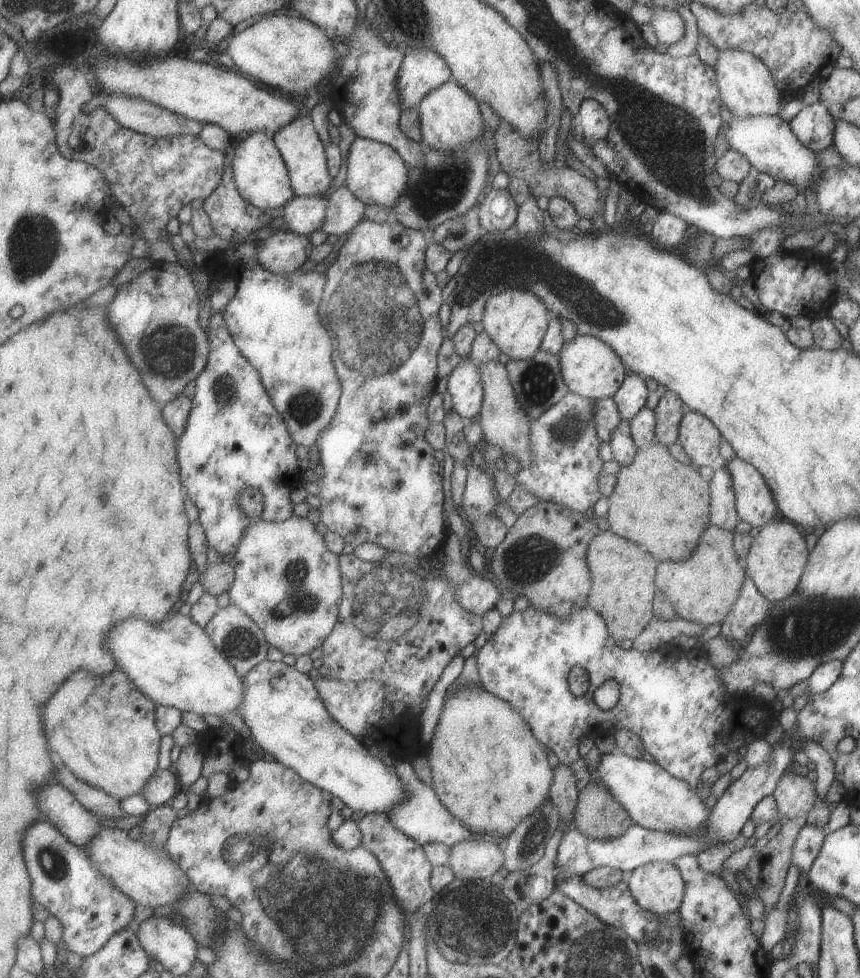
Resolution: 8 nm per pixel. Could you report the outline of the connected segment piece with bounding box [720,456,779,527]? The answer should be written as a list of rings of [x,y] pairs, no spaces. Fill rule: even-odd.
[[[734,457],[729,460],[721,460],[720,463],[723,468],[727,470],[727,474],[731,476],[731,486],[734,492],[734,504],[737,516],[739,516],[739,521],[747,522],[749,526],[763,526],[770,521],[778,518],[777,506],[773,502],[773,496],[771,496],[771,491],[769,487],[765,484],[763,477],[744,460],[739,457]]]

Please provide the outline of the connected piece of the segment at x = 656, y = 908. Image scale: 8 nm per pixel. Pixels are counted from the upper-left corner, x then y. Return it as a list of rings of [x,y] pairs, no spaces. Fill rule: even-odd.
[[[667,861],[647,862],[634,868],[627,883],[639,906],[653,914],[678,910],[685,887],[678,868]]]

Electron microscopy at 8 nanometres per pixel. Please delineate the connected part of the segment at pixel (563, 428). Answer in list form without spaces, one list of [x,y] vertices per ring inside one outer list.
[[[570,391],[561,402],[555,404],[541,418],[532,422],[531,432],[533,464],[515,474],[516,484],[525,488],[539,501],[555,502],[555,504],[561,504],[565,508],[572,508],[585,514],[587,508],[592,508],[592,505],[599,500],[597,475],[601,472],[601,460],[597,456],[599,438],[593,421],[593,400]]]

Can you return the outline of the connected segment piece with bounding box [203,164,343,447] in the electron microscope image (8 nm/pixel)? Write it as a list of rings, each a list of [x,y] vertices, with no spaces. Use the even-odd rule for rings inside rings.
[[[233,164],[226,166],[222,183],[209,198],[204,200],[203,208],[213,221],[213,230],[219,238],[226,241],[234,241],[237,244],[237,274],[234,277],[236,293],[231,298],[223,311],[227,320],[227,326],[234,336],[235,342],[241,352],[258,368],[262,376],[263,384],[267,392],[270,392],[274,405],[282,413],[290,429],[291,436],[297,444],[307,447],[315,445],[327,430],[327,426],[337,414],[341,397],[343,396],[343,385],[334,362],[334,345],[336,341],[332,334],[326,329],[320,316],[320,306],[323,300],[328,275],[323,272],[303,270],[275,274],[267,270],[259,261],[259,242],[253,233],[259,228],[269,227],[271,214],[251,204],[241,192],[235,180]]]

